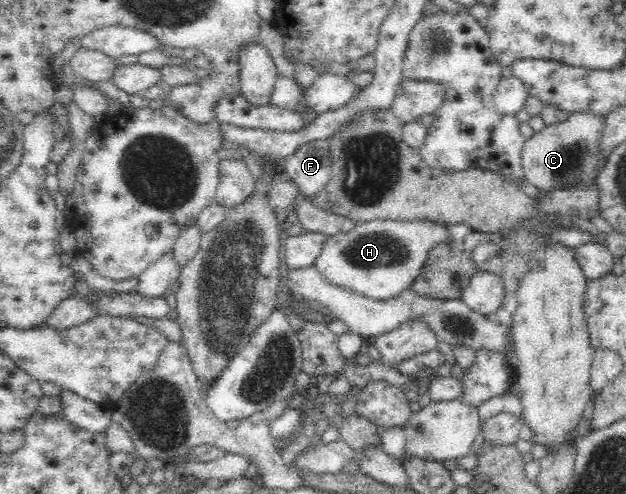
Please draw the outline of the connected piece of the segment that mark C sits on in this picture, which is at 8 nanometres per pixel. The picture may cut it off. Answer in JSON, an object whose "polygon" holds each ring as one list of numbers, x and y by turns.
{"polygon":[[575,112,570,113,565,122,555,122,535,131,531,138,526,139,520,152,522,174,527,182,546,191,559,185,577,186,581,179,590,181,597,176,603,166,598,162,598,140,604,120,588,112]]}

